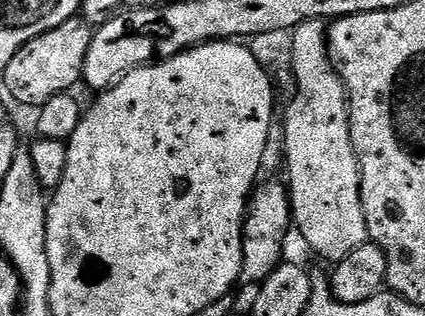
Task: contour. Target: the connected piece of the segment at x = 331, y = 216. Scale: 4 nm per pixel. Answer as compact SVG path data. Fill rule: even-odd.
M306 21L293 30L292 49L289 64L294 71L294 81L298 90L290 99L285 116L284 132L286 145L284 152L284 172L290 176L288 188L293 213L292 225L306 245L318 257L329 263L343 261L356 247L367 244L368 234L362 192L360 191L360 171L358 160L350 138L350 107L346 88L338 77L338 72L330 65L328 52L328 29L321 21Z

